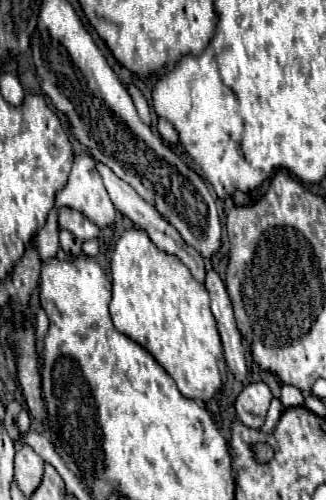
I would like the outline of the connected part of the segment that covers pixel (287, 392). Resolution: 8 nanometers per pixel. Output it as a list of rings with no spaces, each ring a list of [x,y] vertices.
[[[283,385],[281,389],[280,401],[284,408],[302,406],[304,404],[304,397],[302,392],[291,385]]]

